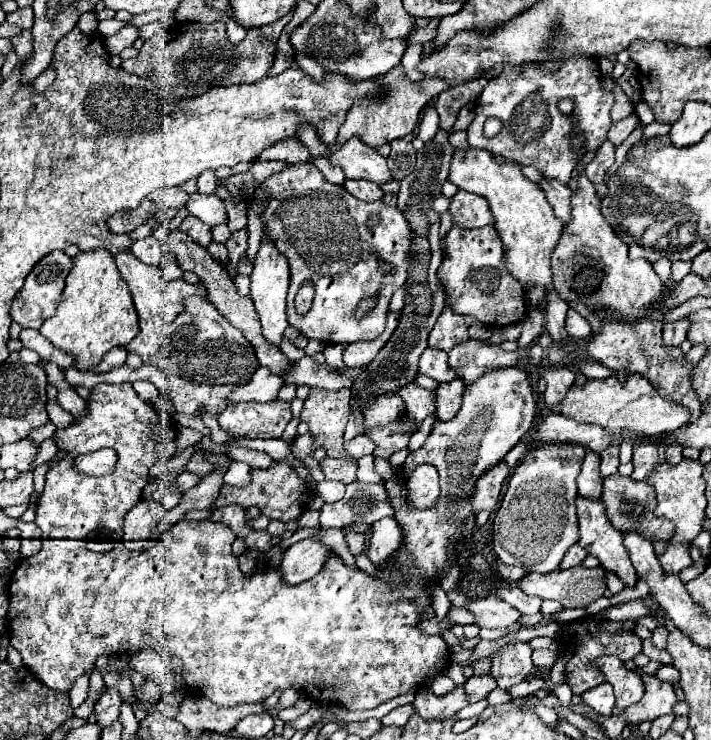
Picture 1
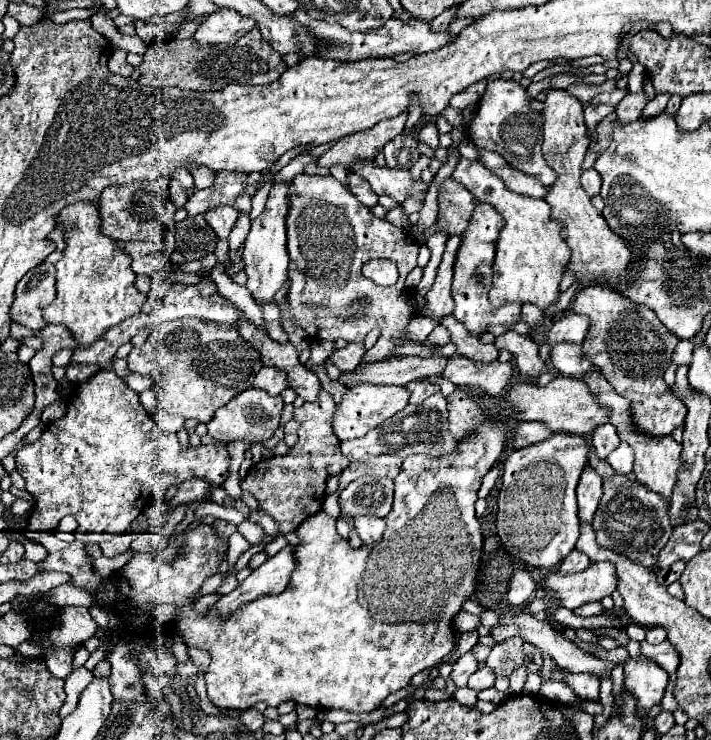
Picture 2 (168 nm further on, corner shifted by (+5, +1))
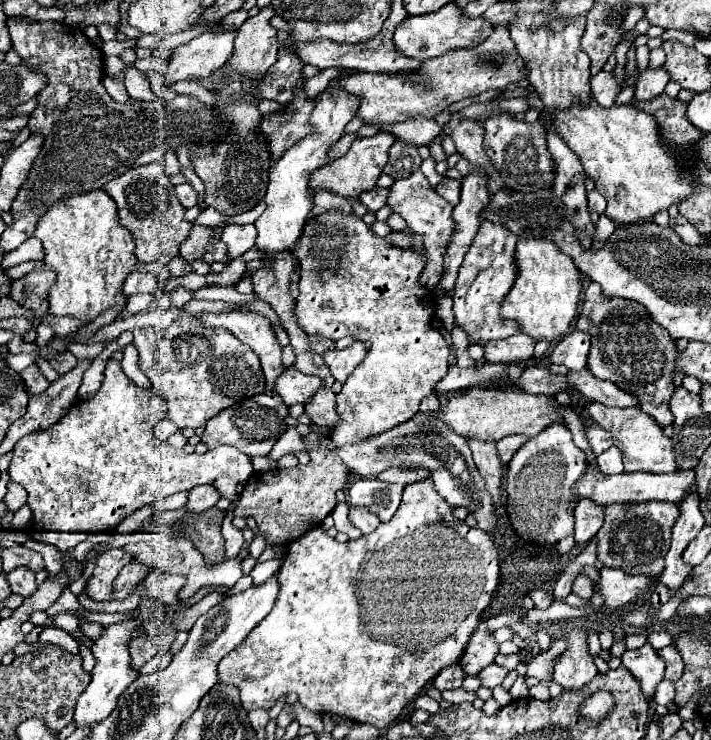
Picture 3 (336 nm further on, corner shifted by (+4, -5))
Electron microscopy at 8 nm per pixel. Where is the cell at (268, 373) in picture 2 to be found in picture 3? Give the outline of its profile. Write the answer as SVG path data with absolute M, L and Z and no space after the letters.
M290 366L290 368L284 368L284 372L276 378L274 392L278 392L278 396L286 402L286 406L292 406L292 404L298 404L298 402L304 404L306 400L310 400L310 394L314 394L318 386L322 386L320 378L306 376L294 366Z

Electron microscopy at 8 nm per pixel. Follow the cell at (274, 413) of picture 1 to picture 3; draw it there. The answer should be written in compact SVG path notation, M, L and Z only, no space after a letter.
M274 392L256 394L254 398L236 402L234 406L222 410L222 414L214 416L206 424L202 442L208 448L228 444L228 446L238 448L246 456L266 456L272 450L272 446L276 444L276 440L286 432L286 422L284 422L286 416L288 416L288 406L282 402L282 398L278 398L278 394Z

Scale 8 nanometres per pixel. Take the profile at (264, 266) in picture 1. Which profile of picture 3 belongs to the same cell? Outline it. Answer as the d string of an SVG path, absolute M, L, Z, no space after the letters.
M334 78L328 84L328 88L320 94L320 100L310 116L310 122L316 128L314 134L302 138L298 144L294 144L290 150L286 150L282 154L282 158L270 168L270 184L268 184L268 190L264 196L266 210L254 222L254 226L258 230L256 248L264 254L264 264L274 264L276 256L284 250L290 250L292 244L298 240L302 226L314 208L312 194L308 188L310 174L312 174L312 170L328 164L326 152L342 136L342 130L352 120L356 108L358 108L358 98L344 94L344 90L338 86L338 78Z

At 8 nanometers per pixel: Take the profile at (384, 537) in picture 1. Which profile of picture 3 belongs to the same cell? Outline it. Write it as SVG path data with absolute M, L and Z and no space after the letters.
M350 506L350 522L360 528L364 534L370 534L378 528L380 518L374 518L374 514L370 514L370 510L362 510L362 508L352 508Z

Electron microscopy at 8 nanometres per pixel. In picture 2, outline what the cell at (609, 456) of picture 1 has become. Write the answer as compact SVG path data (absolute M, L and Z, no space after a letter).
M603 424L601 428L595 428L591 434L591 442L597 450L599 458L605 458L609 452L613 452L619 444L619 436L617 430L611 424Z

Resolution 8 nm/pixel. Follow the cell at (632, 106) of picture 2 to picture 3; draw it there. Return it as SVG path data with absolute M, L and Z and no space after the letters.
M662 68L646 70L638 78L638 84L636 84L636 90L634 90L634 98L642 100L642 102L654 100L664 92L668 82L670 82L670 76L666 74L666 70L662 70Z

